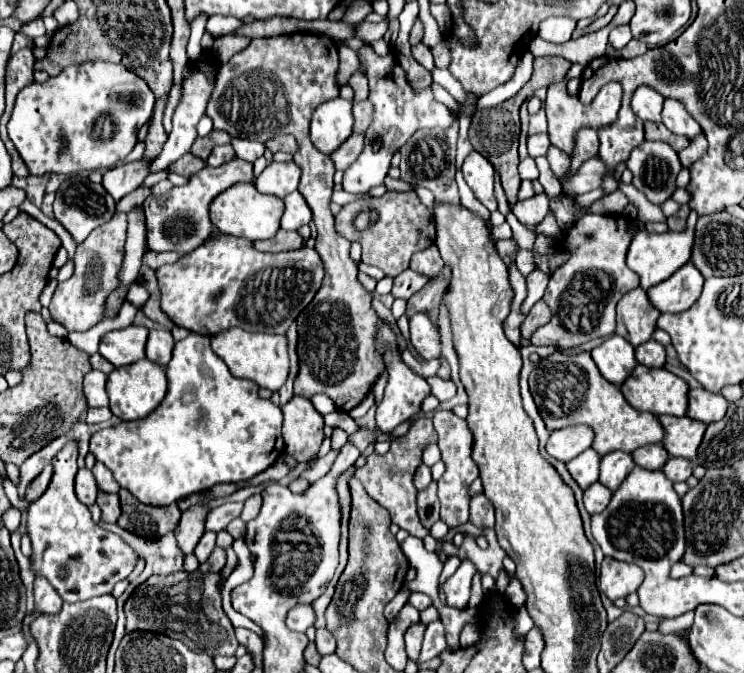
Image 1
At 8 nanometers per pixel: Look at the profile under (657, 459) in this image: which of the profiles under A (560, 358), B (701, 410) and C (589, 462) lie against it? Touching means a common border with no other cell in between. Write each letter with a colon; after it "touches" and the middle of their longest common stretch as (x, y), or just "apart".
A: touches (644, 444)
B: apart
C: apart

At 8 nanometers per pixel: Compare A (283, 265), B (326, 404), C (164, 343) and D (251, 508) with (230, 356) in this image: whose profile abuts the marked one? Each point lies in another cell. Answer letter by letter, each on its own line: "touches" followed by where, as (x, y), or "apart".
A: touches (248, 331)
B: apart
C: apart
D: apart

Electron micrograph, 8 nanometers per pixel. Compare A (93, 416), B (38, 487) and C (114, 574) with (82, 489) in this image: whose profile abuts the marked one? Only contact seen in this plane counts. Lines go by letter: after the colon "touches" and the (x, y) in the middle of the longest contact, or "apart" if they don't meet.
A: apart
B: apart
C: touches (75, 492)

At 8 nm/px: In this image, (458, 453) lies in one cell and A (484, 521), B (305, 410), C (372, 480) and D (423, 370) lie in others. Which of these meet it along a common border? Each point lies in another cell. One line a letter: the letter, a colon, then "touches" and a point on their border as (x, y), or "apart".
A: touches (468, 510)
B: apart
C: touches (435, 430)
D: apart

